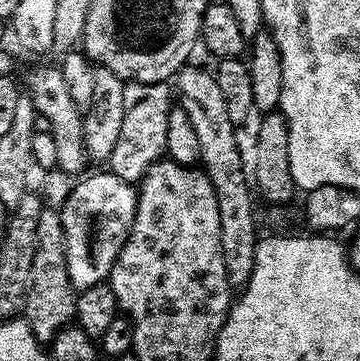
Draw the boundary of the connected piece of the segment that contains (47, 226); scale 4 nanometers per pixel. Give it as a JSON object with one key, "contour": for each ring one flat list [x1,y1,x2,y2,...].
{"contour":[[46,206,42,210,42,218,38,218,38,250,34,253,34,270,30,273,30,290,22,313,41,345,51,345,56,335,75,321,77,295,66,266,62,218,55,207]]}

